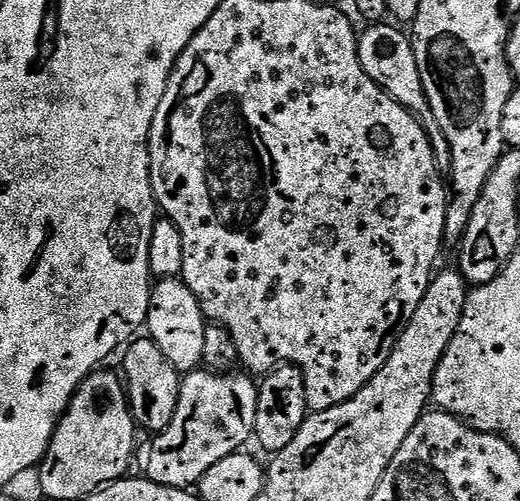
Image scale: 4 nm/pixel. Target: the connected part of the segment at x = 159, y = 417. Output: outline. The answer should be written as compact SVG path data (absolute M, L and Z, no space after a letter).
M136 338L127 345L124 356L124 372L122 379L128 389L128 404L132 408L132 417L141 429L149 434L155 434L166 430L174 418L174 412L178 406L180 397L181 373L158 350L158 346L150 338Z

